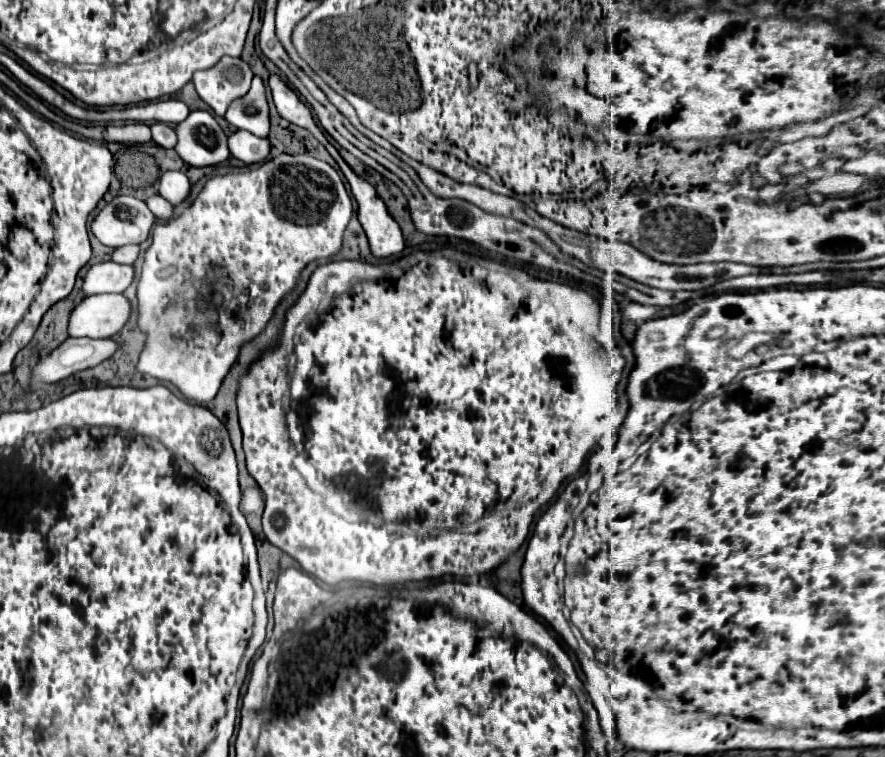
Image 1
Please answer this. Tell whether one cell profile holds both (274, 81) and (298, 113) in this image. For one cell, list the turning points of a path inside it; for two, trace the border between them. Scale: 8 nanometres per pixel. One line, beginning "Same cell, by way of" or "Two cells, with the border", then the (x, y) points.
Same cell, by way of (283, 99)

